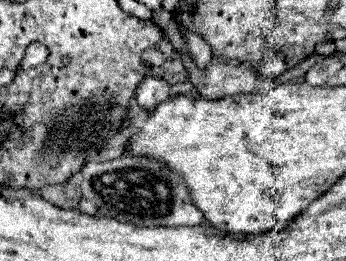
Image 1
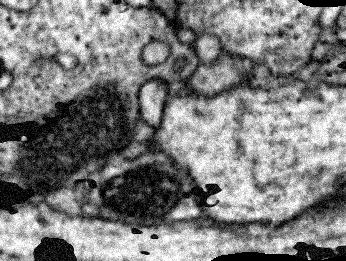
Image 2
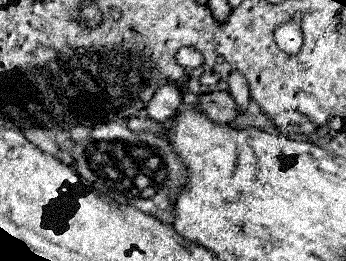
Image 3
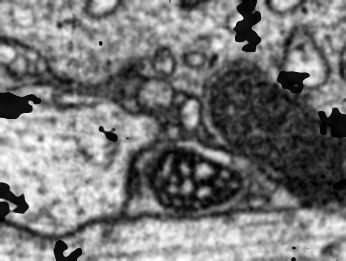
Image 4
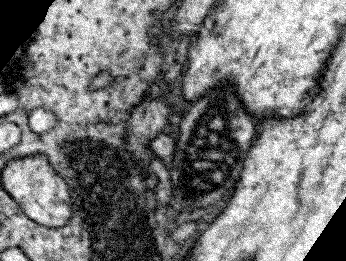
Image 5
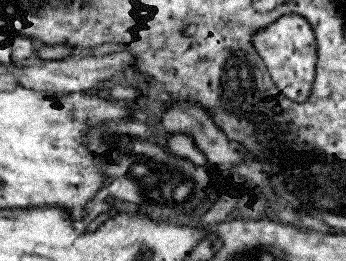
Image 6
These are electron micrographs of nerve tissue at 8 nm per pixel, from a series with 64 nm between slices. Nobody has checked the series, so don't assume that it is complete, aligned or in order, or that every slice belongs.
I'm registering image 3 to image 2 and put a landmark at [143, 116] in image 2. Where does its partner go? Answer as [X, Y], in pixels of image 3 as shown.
[150, 102]

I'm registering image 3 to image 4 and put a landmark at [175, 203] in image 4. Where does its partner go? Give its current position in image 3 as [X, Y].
[141, 193]

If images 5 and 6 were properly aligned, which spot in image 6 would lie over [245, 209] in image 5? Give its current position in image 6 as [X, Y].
[192, 242]

